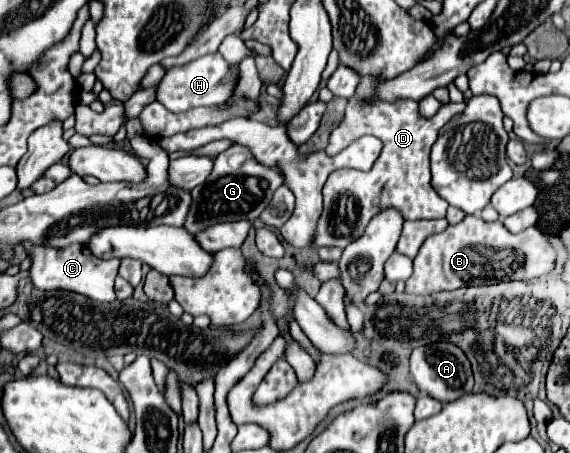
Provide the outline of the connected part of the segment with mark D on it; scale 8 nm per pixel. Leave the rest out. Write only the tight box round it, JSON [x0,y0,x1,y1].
[309,76,465,248]

